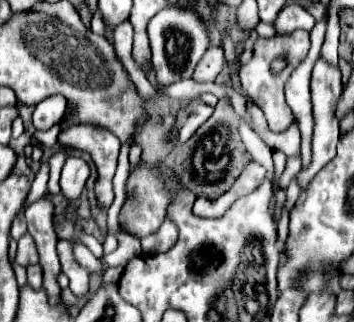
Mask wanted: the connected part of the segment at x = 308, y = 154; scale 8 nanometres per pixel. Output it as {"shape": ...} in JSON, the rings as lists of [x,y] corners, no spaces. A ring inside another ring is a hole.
{"shape":[[[324,17],[310,31],[310,35],[312,35],[310,53],[302,61],[302,65],[296,67],[296,71],[290,75],[290,79],[286,83],[286,103],[294,111],[301,133],[302,170],[310,165],[310,159],[312,159],[314,117],[312,117],[312,101],[310,101],[310,71],[312,71],[314,61],[320,57],[320,47],[324,43],[324,35],[326,35],[326,21],[328,19]]]}

